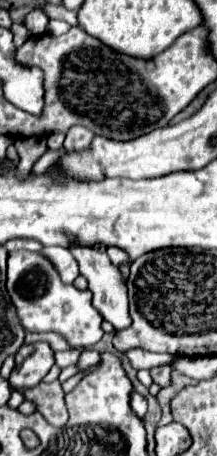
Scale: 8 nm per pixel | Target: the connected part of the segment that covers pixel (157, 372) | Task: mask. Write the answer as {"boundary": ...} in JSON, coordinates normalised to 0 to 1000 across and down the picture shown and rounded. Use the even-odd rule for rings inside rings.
{"boundary":[[[719,803],[691,811],[691,825],[719,842],[774,846],[783,842],[783,803]]]}

